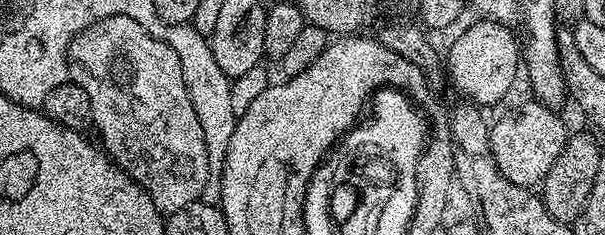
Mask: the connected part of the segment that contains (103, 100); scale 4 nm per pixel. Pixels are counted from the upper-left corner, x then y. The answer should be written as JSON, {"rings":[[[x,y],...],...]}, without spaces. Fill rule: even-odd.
{"rings":[[[112,16],[97,19],[92,25],[88,25],[88,29],[84,29],[70,43],[70,48],[66,51],[66,64],[68,65],[69,82],[75,83],[88,93],[91,101],[91,117],[93,126],[98,126],[98,131],[102,134],[101,146],[107,155],[114,160],[117,167],[128,177],[132,177],[132,181],[136,181],[148,193],[148,197],[152,197],[152,205],[156,205],[156,209],[164,217],[169,217],[180,213],[180,209],[184,209],[188,205],[199,202],[202,198],[202,190],[204,185],[210,182],[208,177],[208,157],[206,156],[206,146],[204,145],[204,129],[200,129],[200,121],[196,121],[196,109],[192,109],[192,101],[188,97],[188,89],[184,85],[184,73],[180,73],[180,57],[176,57],[176,53],[172,49],[168,49],[168,45],[164,45],[164,41],[157,40],[152,37],[145,29],[141,28],[136,21],[129,17]]]}

